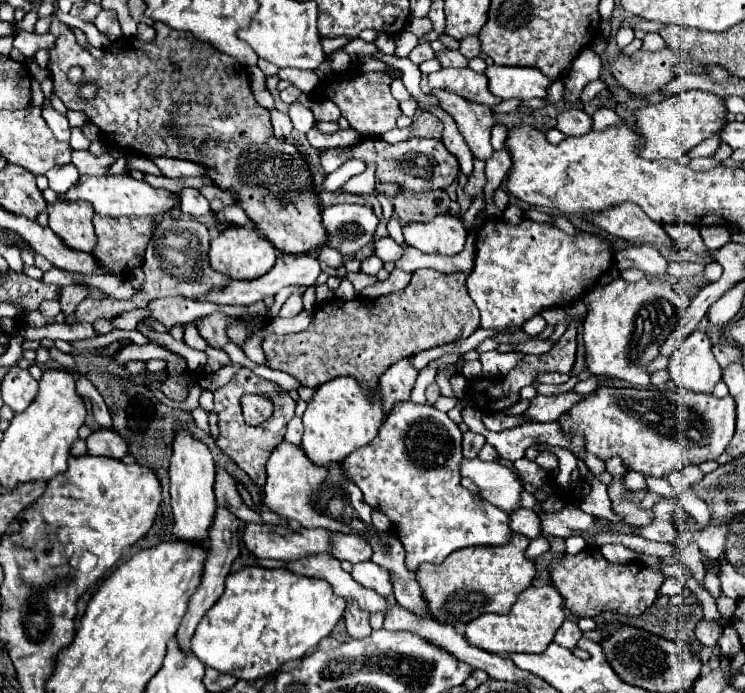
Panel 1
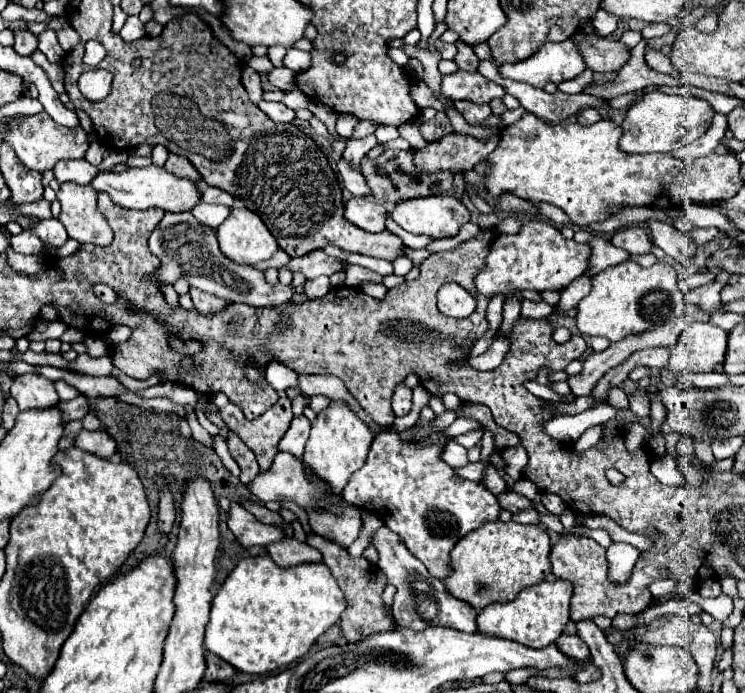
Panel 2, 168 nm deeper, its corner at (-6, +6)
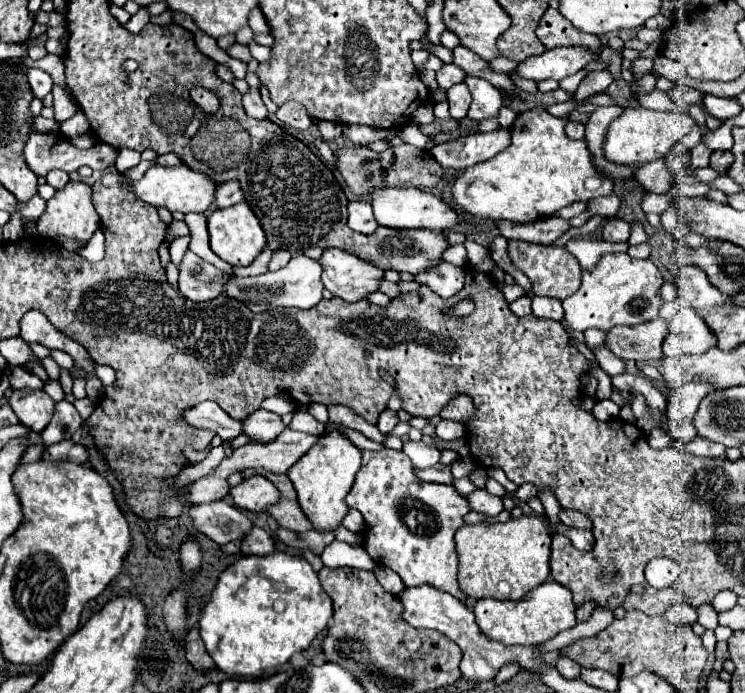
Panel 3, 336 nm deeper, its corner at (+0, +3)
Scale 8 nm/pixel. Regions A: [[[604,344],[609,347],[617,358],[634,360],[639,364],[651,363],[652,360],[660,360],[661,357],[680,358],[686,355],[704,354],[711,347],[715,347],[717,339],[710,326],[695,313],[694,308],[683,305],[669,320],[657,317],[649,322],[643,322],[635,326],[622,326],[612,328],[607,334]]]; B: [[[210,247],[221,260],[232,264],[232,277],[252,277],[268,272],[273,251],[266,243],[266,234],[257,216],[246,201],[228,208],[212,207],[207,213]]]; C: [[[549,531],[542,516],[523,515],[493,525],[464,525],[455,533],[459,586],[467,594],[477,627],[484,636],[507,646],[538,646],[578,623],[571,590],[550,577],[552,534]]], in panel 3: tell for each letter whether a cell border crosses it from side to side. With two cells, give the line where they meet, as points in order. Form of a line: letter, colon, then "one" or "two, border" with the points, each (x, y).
A: two, border (667, 320), (667, 330), (661, 344), (663, 354)
B: two, border (267, 244), (250, 264), (234, 267)
C: two, border (550, 578), (547, 578), (518, 600), (483, 597), (470, 602)

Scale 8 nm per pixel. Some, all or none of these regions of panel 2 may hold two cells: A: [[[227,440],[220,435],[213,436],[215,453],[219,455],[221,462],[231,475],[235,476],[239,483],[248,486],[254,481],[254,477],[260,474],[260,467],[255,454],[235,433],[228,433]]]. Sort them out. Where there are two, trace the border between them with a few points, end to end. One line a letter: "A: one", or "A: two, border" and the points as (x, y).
A: two, border (226, 440), (228, 452), (240, 468), (237, 480)

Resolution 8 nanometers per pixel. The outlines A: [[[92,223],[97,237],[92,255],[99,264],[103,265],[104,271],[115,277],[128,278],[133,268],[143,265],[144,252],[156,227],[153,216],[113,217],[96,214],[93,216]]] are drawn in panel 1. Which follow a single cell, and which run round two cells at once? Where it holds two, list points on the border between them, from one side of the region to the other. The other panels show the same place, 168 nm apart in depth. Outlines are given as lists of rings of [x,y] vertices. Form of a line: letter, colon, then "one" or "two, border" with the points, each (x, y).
A: one

